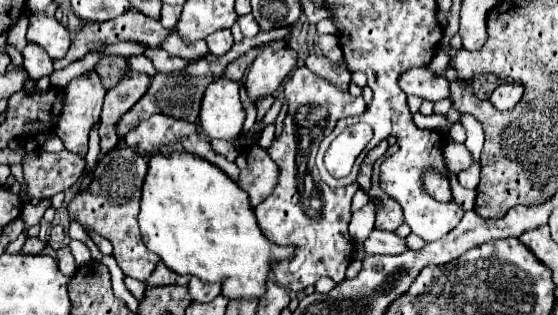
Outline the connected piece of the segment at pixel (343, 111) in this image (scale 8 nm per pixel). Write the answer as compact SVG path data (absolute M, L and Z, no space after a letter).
M300 66L284 84L284 96L288 102L288 116L284 130L274 138L268 148L272 160L280 164L280 180L276 192L272 192L262 204L254 208L262 232L278 244L296 244L294 258L274 266L278 284L292 292L302 292L306 286L316 284L318 278L330 276L334 282L344 280L344 272L354 254L354 242L348 234L350 200L358 190L358 184L332 190L328 188L314 164L320 142L334 130L340 118L360 116L366 112L362 96L352 98L348 92L336 90L332 84L312 74L306 66Z

